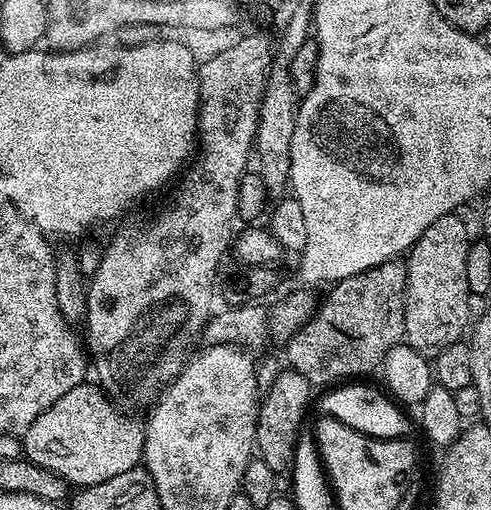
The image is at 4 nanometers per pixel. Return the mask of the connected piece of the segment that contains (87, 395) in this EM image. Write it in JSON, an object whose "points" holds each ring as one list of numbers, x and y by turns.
{"points":[[94,382,77,384,64,398,56,398,36,422,32,422,25,436,21,437,25,459,36,462,36,466,44,466,44,470,52,470,52,474,60,474,67,485,87,488,100,482,108,482,116,478,116,474,124,474,124,470,132,470,143,463,142,451,145,448,145,427,140,419,133,420,133,415,119,408,101,387]]}

